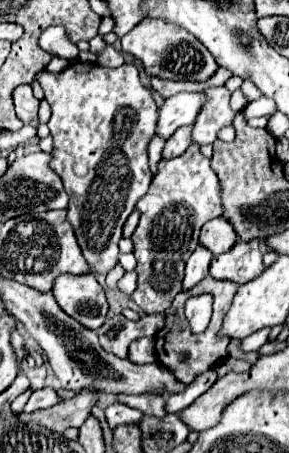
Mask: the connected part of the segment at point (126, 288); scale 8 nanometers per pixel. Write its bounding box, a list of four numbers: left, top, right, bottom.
[118,272,136,294]

